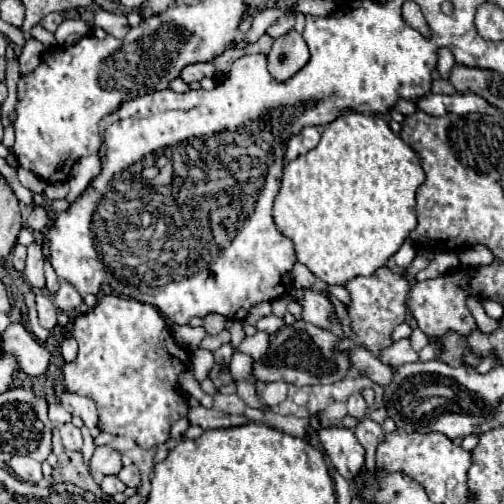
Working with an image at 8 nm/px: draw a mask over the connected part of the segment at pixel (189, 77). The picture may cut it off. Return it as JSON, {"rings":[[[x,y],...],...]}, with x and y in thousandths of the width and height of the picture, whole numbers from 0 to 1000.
{"rings":[[[419,123],[411,127],[379,127],[371,135],[363,135],[359,155],[367,163],[399,163],[403,155],[423,155],[427,151],[427,131]]]}

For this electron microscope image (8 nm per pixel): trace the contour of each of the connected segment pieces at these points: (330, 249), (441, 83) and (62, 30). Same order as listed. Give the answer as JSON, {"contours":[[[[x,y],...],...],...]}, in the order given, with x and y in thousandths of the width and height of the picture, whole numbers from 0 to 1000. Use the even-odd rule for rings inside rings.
{"contours":[[[[688,222],[685,230],[661,238],[657,246],[649,246],[641,254],[641,266],[637,266],[637,282],[613,298],[609,306],[597,306],[589,310],[585,317],[569,321],[565,337],[562,337],[562,357],[558,357],[558,373],[554,373],[554,385],[546,393],[546,405],[542,405],[542,437],[550,444],[550,456],[558,464],[565,464],[577,480],[581,480],[581,492],[585,492],[585,508],[597,524],[605,524],[621,544],[625,552],[633,552],[637,560],[653,563],[653,567],[685,567],[692,556],[708,552],[708,548],[736,548],[744,544],[752,532],[764,528],[764,520],[796,492],[800,476],[812,468],[812,460],[827,448],[827,433],[823,433],[823,377],[843,361],[843,345],[839,345],[839,333],[835,333],[835,317],[831,310],[788,270],[780,266],[780,258],[768,250],[768,242],[752,230],[752,226],[740,226],[740,230],[724,230],[724,226],[712,226],[712,222]]],[[[859,159],[855,167],[855,183],[859,187],[907,187],[907,179],[899,175],[899,167],[891,159]]],[[[129,40],[107,71],[113,75],[117,91],[141,91],[177,67],[181,67],[181,48],[173,48],[165,40]]]]}

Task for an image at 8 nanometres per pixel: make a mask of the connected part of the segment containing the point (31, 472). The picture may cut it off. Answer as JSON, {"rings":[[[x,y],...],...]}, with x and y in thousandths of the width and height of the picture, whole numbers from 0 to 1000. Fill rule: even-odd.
{"rings":[[[26,905],[18,913],[18,929],[30,937],[30,944],[54,960],[73,960],[85,940],[81,940],[81,921],[58,905]]]}

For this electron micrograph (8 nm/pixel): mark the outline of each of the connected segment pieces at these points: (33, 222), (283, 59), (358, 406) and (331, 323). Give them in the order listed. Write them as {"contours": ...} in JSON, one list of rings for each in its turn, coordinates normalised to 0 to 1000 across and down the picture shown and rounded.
{"contours":[[[[85,409],[69,413],[69,417],[62,421],[62,429],[58,429],[58,448],[62,448],[62,456],[85,460],[85,456],[93,452],[93,444],[97,444],[97,417],[89,417]]],[[[573,60],[569,67],[554,71],[542,83],[538,103],[530,107],[530,131],[534,147],[550,163],[565,163],[577,151],[585,151],[605,127],[613,123],[613,95],[601,71],[585,60]]],[[[716,782],[692,786],[692,794],[688,794],[688,813],[692,813],[692,825],[700,825],[700,829],[708,829],[708,833],[720,833],[720,829],[728,825],[728,817],[732,817],[732,810],[728,810],[728,802],[724,802],[724,794],[720,794]]],[[[621,571],[581,575],[581,579],[589,579],[589,591],[597,595],[601,635],[609,635],[633,651],[645,651],[645,655],[665,655],[665,647],[673,647],[673,635],[665,627],[665,611],[649,595],[649,587],[633,583]]]]}

